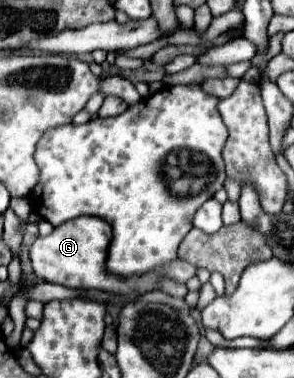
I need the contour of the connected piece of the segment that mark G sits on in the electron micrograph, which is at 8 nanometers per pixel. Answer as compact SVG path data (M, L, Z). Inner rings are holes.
M81 215L77 219L65 221L63 225L55 227L49 235L39 235L35 243L31 245L29 257L33 265L33 273L41 281L49 283L59 283L71 289L99 289L105 291L109 289L111 293L131 293L131 291L153 291L157 287L157 279L161 275L167 275L175 279L177 283L185 283L189 277L195 275L193 265L177 259L173 265L165 265L165 269L157 269L157 273L147 273L147 277L129 277L129 279L119 279L115 275L105 275L105 259L107 259L107 247L111 241L111 227L99 217L89 217Z

